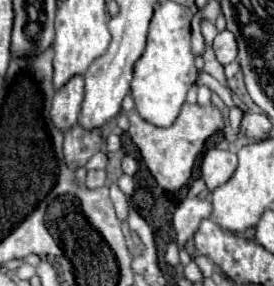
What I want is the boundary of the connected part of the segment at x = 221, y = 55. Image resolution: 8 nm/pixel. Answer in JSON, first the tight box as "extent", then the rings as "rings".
{"extent":[213,29,237,65],"rings":[[[229,29],[217,33],[217,37],[213,41],[213,51],[215,51],[219,63],[223,63],[223,65],[235,61],[237,59],[237,41],[235,41],[235,35]]]}

